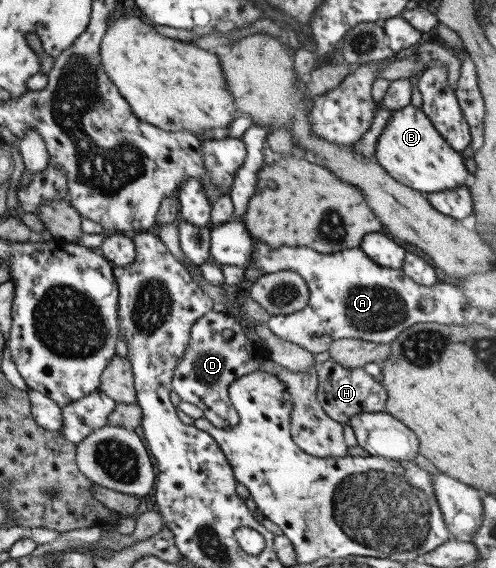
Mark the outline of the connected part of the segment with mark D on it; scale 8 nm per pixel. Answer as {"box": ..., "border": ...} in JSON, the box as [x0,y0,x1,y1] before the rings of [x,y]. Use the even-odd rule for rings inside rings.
{"box":[170,312,267,428],"border":[[[206,312],[193,321],[189,334],[190,339],[182,359],[175,367],[170,387],[181,401],[197,406],[203,412],[203,420],[208,421],[214,428],[235,427],[239,418],[227,397],[227,387],[240,376],[251,373],[249,362],[255,358],[255,354],[265,354],[267,350],[244,336],[237,320],[226,312]],[[223,330],[231,330],[229,340],[223,338]]]}

